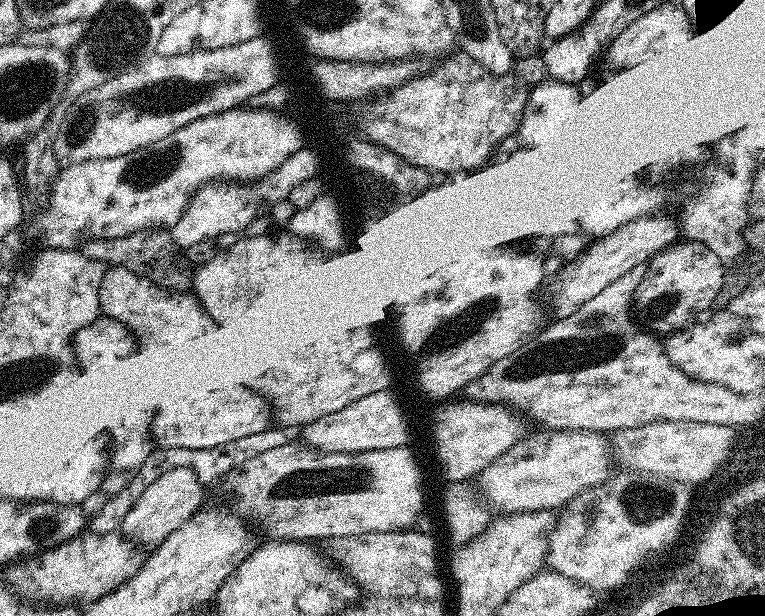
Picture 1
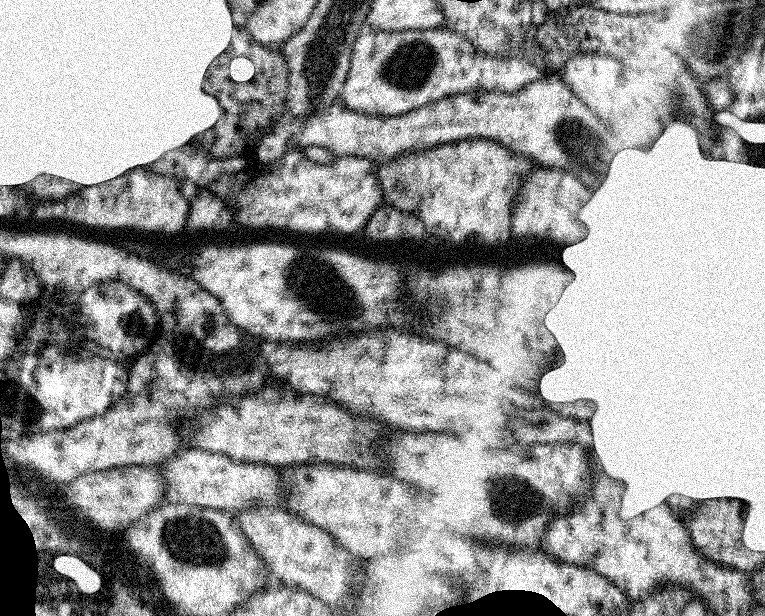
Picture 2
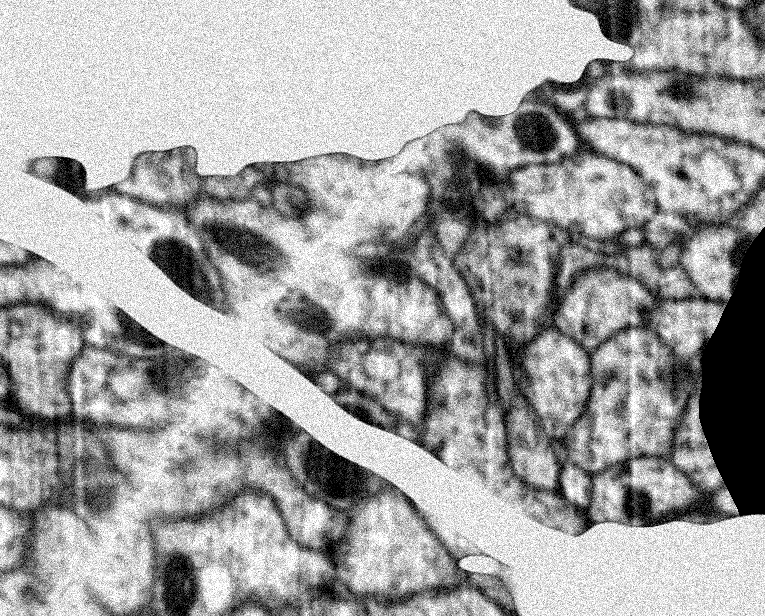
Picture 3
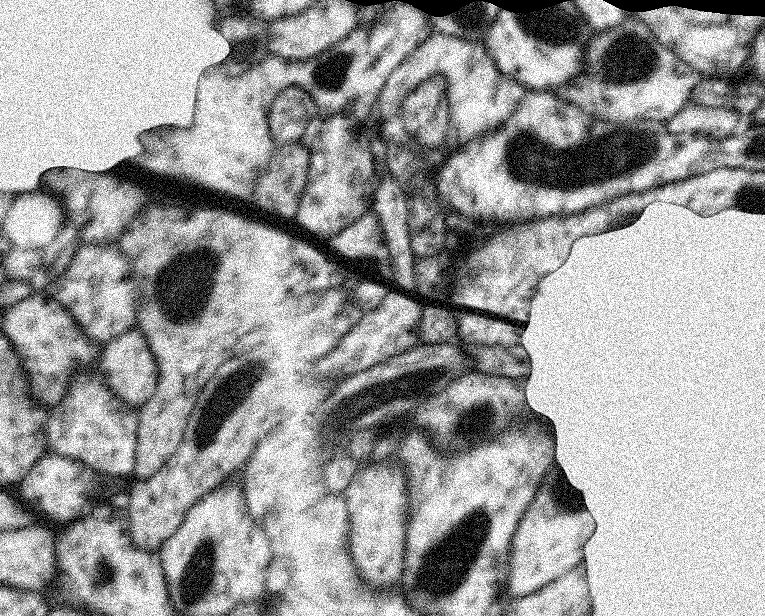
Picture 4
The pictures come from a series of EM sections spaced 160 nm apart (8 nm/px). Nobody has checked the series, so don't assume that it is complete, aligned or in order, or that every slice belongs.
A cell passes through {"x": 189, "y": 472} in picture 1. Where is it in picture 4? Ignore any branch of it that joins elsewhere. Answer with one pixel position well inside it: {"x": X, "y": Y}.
{"x": 224, "y": 276}

